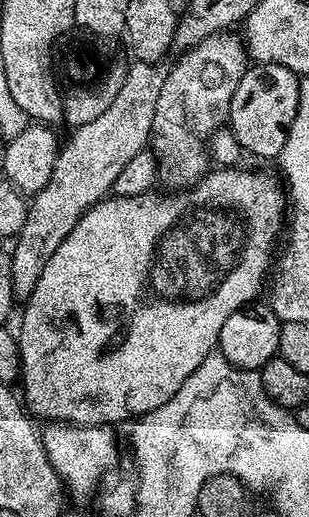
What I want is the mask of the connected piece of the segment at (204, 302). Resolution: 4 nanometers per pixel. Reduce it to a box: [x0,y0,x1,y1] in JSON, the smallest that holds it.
[17,166,285,428]

